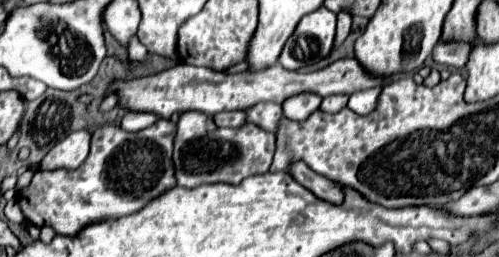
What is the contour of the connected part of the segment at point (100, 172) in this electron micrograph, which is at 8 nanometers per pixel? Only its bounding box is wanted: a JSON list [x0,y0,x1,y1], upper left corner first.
[16,119,176,235]

